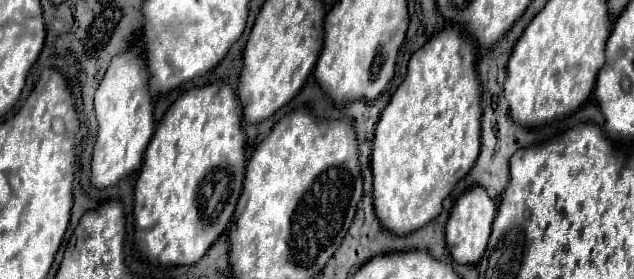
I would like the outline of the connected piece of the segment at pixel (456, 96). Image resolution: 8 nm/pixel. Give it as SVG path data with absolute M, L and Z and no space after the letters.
M445 28L435 34L409 60L405 80L381 112L375 128L371 170L373 206L379 222L393 234L411 234L439 216L443 200L455 184L473 168L481 148L481 84L477 76L475 42L461 28Z

